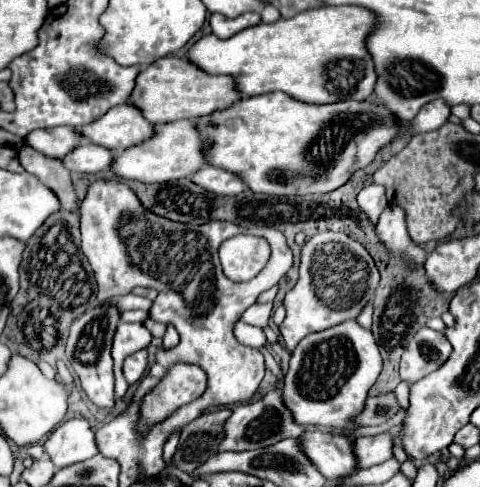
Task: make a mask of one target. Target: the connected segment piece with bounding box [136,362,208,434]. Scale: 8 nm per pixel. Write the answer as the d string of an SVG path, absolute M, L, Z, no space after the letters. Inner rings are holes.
M176 362L174 366L170 366L170 370L166 372L166 376L142 398L142 406L138 412L138 426L136 432L138 434L146 434L152 426L164 422L168 416L172 416L178 408L182 408L184 404L194 402L196 398L200 398L206 390L206 372L200 366L194 364L186 364L186 362Z

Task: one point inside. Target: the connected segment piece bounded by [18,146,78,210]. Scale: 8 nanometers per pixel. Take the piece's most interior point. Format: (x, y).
(49, 171)

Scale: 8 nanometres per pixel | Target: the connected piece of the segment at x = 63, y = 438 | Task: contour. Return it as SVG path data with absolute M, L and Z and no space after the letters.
M78 418L66 420L62 426L54 428L44 442L44 450L56 468L66 468L98 454L90 424Z

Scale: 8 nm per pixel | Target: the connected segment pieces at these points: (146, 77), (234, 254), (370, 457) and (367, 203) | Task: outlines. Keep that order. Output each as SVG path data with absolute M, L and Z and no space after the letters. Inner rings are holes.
M166 56L138 74L128 104L136 104L142 116L154 126L182 118L198 118L220 110L222 106L226 108L236 100L240 100L240 94L234 90L234 80L230 76L210 76L184 58Z
M232 236L220 246L224 274L234 282L246 282L264 268L270 258L270 246L258 236Z
M378 434L358 438L354 442L354 456L356 456L356 470L382 464L392 456L392 436Z
M368 184L360 190L358 194L358 206L362 206L364 214L370 218L370 222L378 222L382 210L388 206L386 196L384 196L384 188L378 184Z

